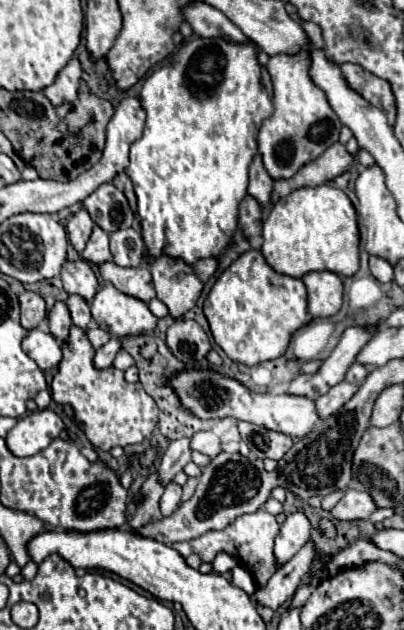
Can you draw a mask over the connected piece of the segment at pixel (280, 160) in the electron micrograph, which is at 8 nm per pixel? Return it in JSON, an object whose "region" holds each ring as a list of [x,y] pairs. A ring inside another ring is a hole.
{"region":[[[304,48],[298,56],[272,56],[266,64],[270,72],[270,80],[274,86],[272,104],[274,114],[262,122],[258,134],[258,152],[262,156],[266,172],[270,172],[272,180],[288,180],[310,160],[322,156],[326,148],[338,142],[340,134],[340,120],[330,108],[326,94],[314,86],[308,76],[308,50]]]}

